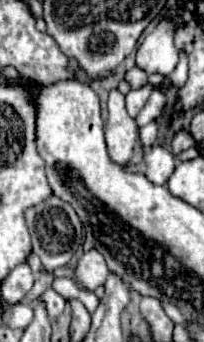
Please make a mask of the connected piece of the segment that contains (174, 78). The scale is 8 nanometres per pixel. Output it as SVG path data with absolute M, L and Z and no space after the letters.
M181 50L179 52L179 64L177 64L177 68L169 74L169 80L171 80L171 84L173 86L183 86L185 82L187 82L187 52L185 50Z

